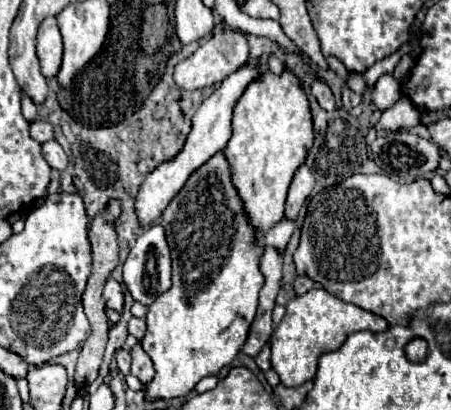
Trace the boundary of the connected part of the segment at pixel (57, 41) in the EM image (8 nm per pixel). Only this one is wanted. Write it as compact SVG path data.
M55 17L43 19L37 31L37 57L41 63L41 73L51 79L61 69L61 55L63 55L63 41L59 33L59 25Z

